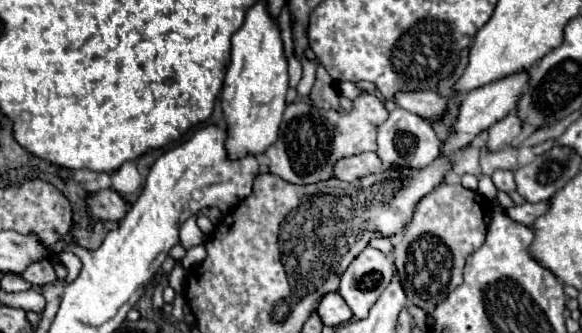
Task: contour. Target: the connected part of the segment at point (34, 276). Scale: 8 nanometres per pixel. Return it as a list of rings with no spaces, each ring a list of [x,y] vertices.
[[[41,260],[41,262],[33,262],[23,274],[21,274],[27,282],[31,282],[33,286],[45,286],[45,284],[53,284],[55,278],[55,270],[51,266],[49,260]]]

